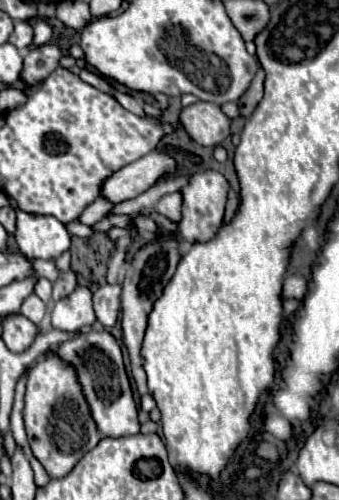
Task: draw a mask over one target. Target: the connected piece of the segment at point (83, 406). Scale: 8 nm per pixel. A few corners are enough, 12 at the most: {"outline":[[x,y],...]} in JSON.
{"outline":[[76,368],[30,370],[24,426],[50,478],[102,438]]}

